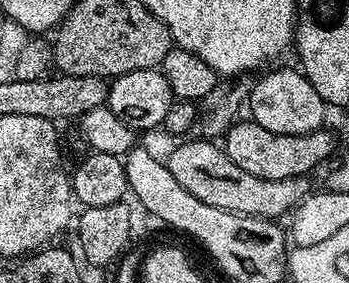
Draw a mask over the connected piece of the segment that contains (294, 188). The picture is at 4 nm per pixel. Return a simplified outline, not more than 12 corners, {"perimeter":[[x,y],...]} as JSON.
{"perimeter":[[187,138],[173,178],[201,202],[242,216],[286,217],[307,176],[253,178],[218,143]]}

